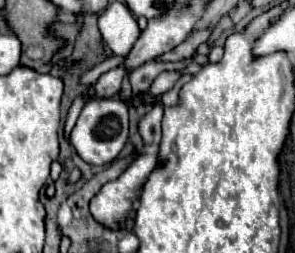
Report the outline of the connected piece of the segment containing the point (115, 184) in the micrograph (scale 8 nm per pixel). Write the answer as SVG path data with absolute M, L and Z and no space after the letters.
M140 155L116 181L106 183L100 193L90 201L90 213L106 227L118 229L120 221L132 225L132 213L138 201L138 189L154 171L158 155Z

